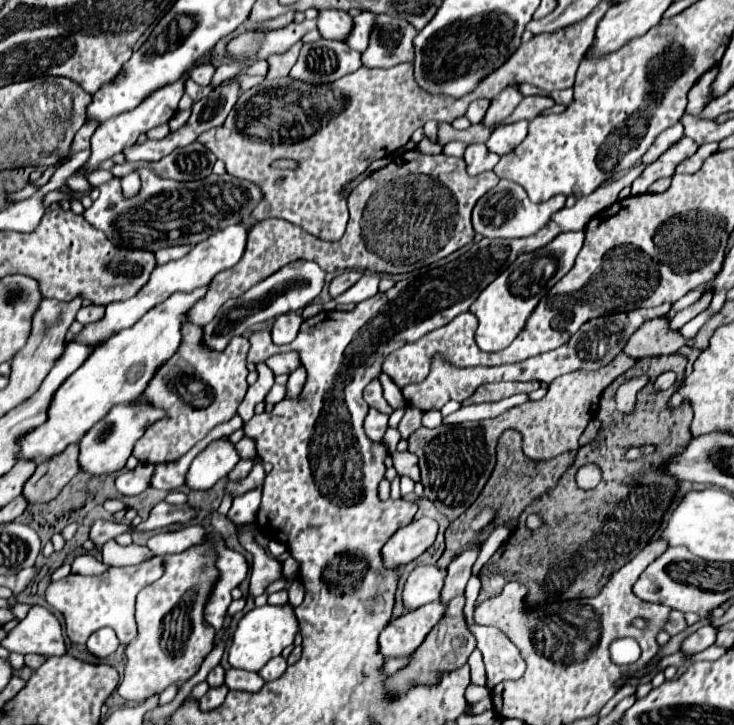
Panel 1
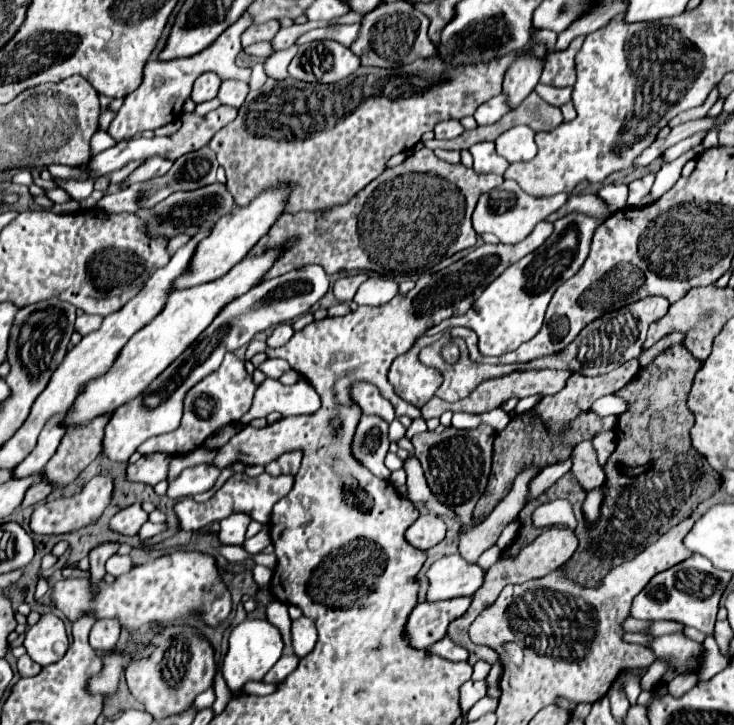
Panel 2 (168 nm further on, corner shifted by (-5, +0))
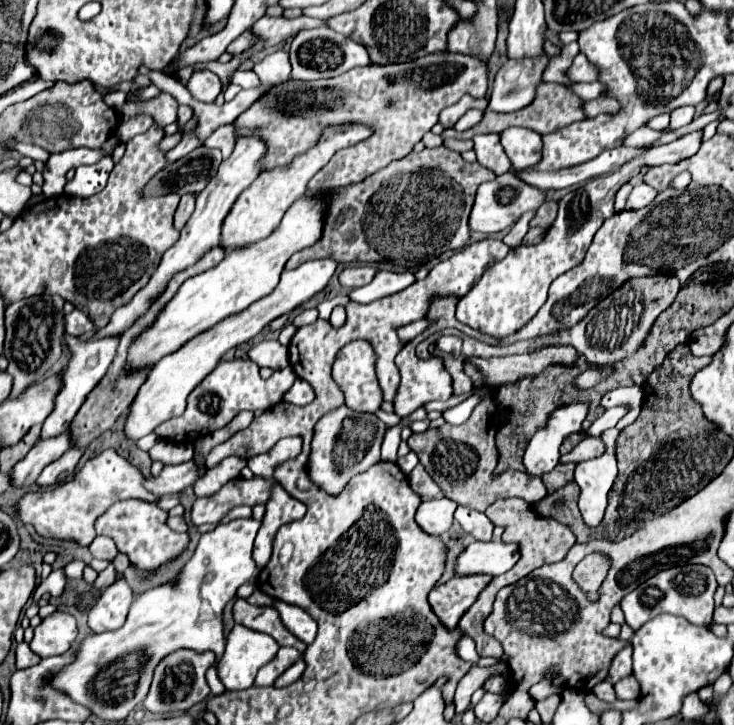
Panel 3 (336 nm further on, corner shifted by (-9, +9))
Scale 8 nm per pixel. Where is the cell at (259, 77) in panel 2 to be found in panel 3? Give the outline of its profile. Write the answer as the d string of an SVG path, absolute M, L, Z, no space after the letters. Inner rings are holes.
M238 69L238 71L234 73L232 83L240 85L242 89L254 89L254 87L262 87L262 81L258 79L258 75L256 75L252 69L248 69L248 71L240 71L240 69Z

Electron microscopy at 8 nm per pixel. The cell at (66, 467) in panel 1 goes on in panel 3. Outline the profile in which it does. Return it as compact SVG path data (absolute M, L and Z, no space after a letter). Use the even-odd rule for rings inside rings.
M214 247L212 251L208 251L196 265L192 265L192 267L188 267L186 271L182 271L182 273L178 273L172 281L170 281L170 285L168 285L168 289L166 289L166 293L152 305L152 309L142 317L142 319L138 319L122 337L120 337L120 345L118 345L118 353L114 355L114 361L112 361L112 365L110 365L110 369L106 371L106 377L102 377L102 381L88 393L88 397L86 397L86 401L84 401L84 405L80 407L80 411L76 413L76 417L72 419L72 425L70 425L70 435L72 435L72 447L78 447L78 449L86 449L94 439L98 439L104 431L108 431L114 423L116 423L116 419L122 415L122 413L126 413L128 411L128 407L130 407L130 403L132 403L132 399L134 399L134 395L138 393L138 389L140 389L140 385L142 385L142 381L146 381L146 375L148 375L148 369L144 369L144 371L136 371L136 373L130 373L130 375L124 375L122 373L122 365L124 365L124 361L126 361L126 351L128 351L128 345L130 345L130 341L132 341L132 337L134 335L138 335L142 329L146 329L146 325L150 325L152 321L154 321L154 317L156 317L156 313L170 301L170 297L176 293L176 289L188 279L188 277L192 277L192 275L198 275L198 273L202 273L202 271L206 271L206 269L210 269L210 267L216 267L220 261L222 261L222 257L226 255L226 251L222 249L222 247Z

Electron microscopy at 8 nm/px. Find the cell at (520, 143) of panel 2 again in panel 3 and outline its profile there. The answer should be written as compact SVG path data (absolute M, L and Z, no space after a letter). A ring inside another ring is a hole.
M512 127L502 131L500 139L506 155L512 161L514 169L526 169L532 167L540 161L540 151L542 151L542 139L538 133L526 127Z

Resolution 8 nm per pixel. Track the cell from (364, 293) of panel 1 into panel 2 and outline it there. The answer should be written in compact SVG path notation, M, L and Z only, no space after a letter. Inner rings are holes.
M370 276L354 296L358 306L382 306L398 294L398 283L393 276Z

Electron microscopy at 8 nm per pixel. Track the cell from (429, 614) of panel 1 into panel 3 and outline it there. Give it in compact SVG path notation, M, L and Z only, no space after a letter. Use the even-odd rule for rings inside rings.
M468 575L452 577L444 585L438 585L430 591L428 603L434 615L446 629L456 629L460 617L470 609L480 591L490 583L490 575Z

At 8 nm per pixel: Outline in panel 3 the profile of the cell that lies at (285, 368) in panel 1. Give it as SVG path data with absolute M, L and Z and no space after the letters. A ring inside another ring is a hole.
M262 341L258 345L254 345L248 351L248 357L258 363L260 367L270 367L274 371L284 369L290 365L290 355L288 355L288 347L284 347L278 341Z

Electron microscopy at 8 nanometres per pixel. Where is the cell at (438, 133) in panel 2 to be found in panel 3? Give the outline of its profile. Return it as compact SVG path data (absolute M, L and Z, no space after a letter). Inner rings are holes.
M465 94L456 105L452 107L446 107L443 109L439 115L439 123L442 123L442 127L454 127L456 121L468 111L468 109L484 109L484 101L480 99L474 99L469 94Z

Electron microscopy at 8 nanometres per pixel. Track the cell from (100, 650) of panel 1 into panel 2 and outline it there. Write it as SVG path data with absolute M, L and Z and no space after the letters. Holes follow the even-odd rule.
M100 618L90 630L90 646L94 650L112 650L118 644L120 622L116 618Z

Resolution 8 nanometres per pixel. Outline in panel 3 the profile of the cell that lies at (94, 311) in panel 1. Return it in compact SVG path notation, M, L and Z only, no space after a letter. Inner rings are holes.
M74 309L70 315L66 315L66 333L68 335L82 335L94 331L94 323L82 313L80 309Z

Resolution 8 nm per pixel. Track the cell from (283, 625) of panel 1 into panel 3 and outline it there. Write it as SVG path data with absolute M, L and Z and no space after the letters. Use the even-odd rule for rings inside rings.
M234 625L228 639L224 657L218 663L218 675L228 691L248 689L260 667L270 663L280 645L268 633L260 633L242 625Z

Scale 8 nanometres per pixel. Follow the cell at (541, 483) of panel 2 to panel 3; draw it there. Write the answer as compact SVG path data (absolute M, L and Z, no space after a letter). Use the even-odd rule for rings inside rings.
M612 407L612 409L606 409L602 417L598 417L586 431L582 431L582 437L584 439L590 439L590 437L600 437L606 429L614 427L618 423L618 419L626 413L626 407Z

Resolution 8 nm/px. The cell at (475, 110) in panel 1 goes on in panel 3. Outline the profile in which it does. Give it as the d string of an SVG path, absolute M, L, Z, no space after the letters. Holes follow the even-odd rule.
M548 57L506 61L496 73L494 87L488 99L488 109L498 113L512 113L526 107L534 99L536 85L542 81L546 61Z

